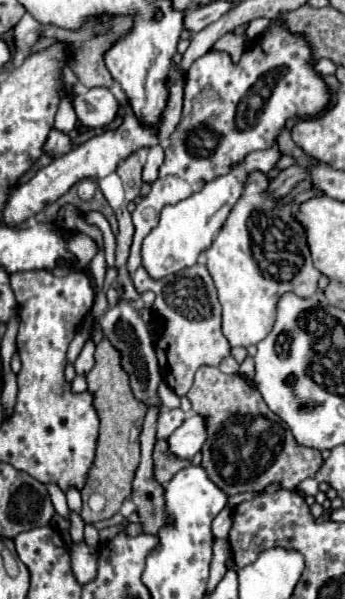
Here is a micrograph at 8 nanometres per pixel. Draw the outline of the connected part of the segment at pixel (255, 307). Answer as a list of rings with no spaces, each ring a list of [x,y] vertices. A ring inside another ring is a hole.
[[[251,174],[243,182],[243,194],[213,244],[205,250],[207,270],[223,306],[223,334],[231,346],[261,342],[275,322],[275,306],[285,292],[311,298],[317,292],[321,272],[315,270],[303,226],[293,216],[293,204],[281,206],[267,194],[267,174]],[[251,224],[251,232],[249,226]]]

